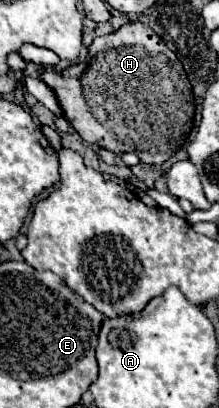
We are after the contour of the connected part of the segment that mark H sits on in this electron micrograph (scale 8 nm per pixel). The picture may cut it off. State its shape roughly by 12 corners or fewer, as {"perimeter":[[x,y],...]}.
{"perimeter":[[141,22],[43,70],[79,136],[163,164],[193,128],[179,58]]}

